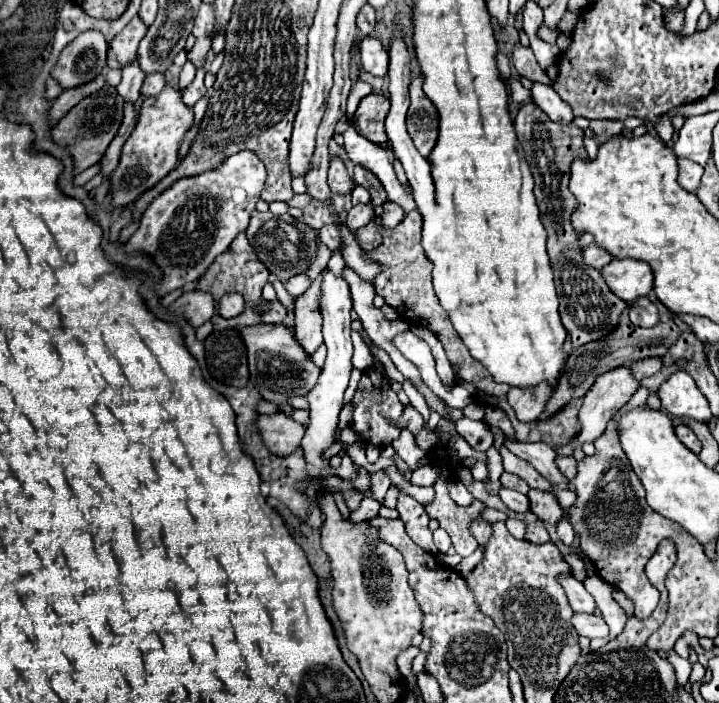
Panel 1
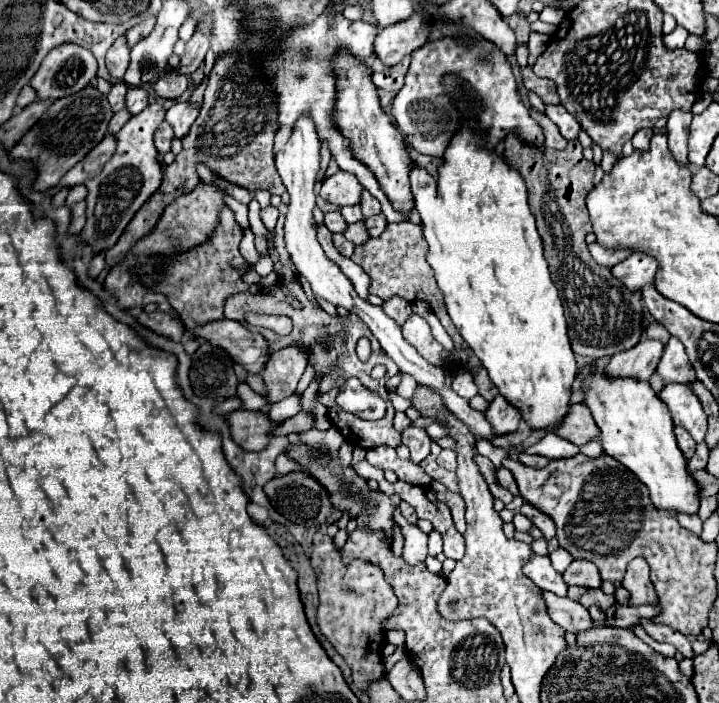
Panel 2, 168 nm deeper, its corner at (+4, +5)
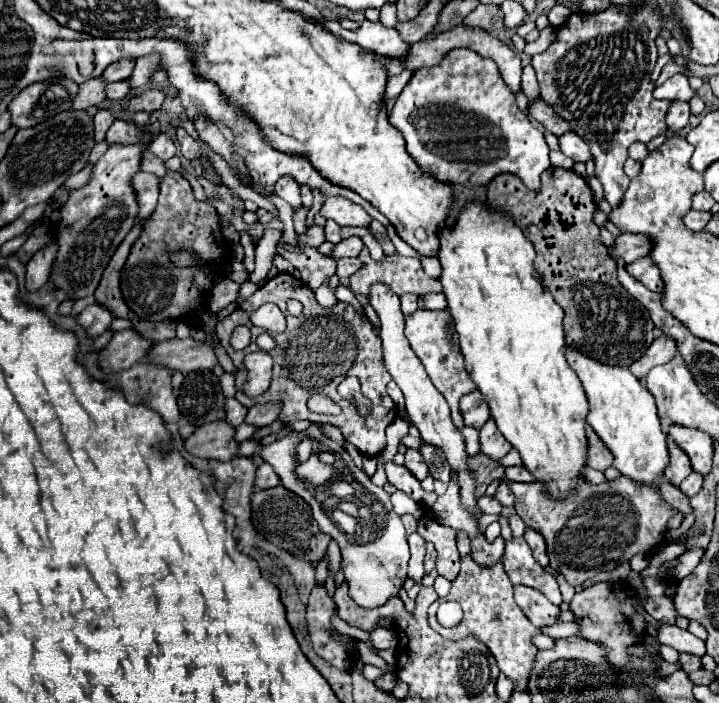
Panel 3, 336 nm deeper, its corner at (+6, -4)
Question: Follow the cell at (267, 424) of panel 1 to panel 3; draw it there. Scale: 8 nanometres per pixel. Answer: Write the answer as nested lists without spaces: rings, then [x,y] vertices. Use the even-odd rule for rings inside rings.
[[[214,421],[198,427],[192,437],[186,439],[186,449],[192,455],[204,459],[228,461],[238,457],[240,443],[234,439],[236,429],[228,421]]]

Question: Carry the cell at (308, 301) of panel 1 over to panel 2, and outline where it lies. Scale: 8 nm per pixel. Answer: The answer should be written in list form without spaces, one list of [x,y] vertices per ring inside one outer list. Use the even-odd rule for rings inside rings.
[[[288,346],[274,352],[262,372],[262,380],[266,386],[264,392],[266,402],[274,404],[292,396],[300,376],[304,374],[304,368],[306,368],[306,358],[302,350],[298,350],[296,346]]]

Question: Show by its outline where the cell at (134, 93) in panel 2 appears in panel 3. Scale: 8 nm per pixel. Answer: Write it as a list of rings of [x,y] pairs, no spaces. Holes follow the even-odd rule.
[[[116,119],[106,133],[106,139],[108,143],[136,143],[140,139],[138,133],[140,129],[134,123],[126,119]]]

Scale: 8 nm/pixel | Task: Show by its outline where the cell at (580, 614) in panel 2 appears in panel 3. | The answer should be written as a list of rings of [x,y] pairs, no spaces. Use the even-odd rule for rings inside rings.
[[[518,585],[514,587],[514,599],[516,603],[520,603],[522,611],[536,627],[542,629],[546,625],[560,623],[560,607],[550,603],[544,595],[540,595],[540,591]]]

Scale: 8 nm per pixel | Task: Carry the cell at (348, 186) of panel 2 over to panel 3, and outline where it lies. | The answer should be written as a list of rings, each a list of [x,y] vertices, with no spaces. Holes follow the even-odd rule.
[[[328,197],[320,209],[320,215],[326,219],[334,219],[340,225],[360,225],[368,227],[372,217],[356,203],[344,199],[344,197]]]

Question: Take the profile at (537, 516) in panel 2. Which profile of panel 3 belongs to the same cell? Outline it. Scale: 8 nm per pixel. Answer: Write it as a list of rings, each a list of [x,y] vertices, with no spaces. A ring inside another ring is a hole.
[[[526,527],[524,539],[528,541],[530,549],[534,551],[536,561],[538,561],[542,567],[546,567],[546,565],[548,565],[548,555],[546,555],[546,543],[544,543],[544,537],[542,537],[538,531],[532,531],[530,527]]]

